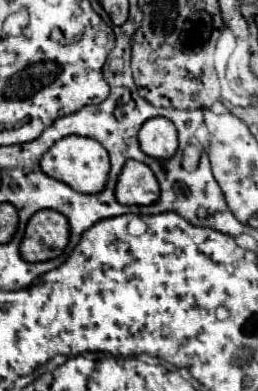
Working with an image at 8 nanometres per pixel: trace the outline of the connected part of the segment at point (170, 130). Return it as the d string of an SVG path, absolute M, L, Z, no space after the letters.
M153 117L139 129L141 151L155 159L169 159L177 151L177 129L165 117Z

